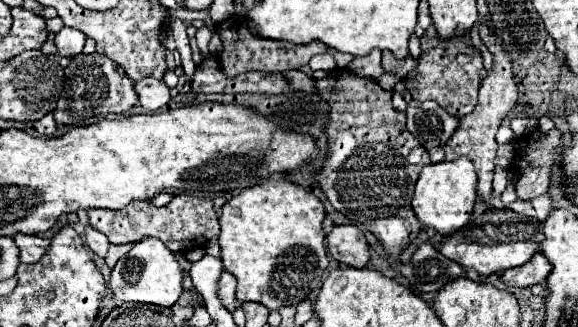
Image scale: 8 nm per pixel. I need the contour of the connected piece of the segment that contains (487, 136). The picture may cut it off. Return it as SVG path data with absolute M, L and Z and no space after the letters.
M481 20L477 24L479 28L479 36L481 42L489 48L489 52L493 54L493 68L487 72L487 76L481 80L481 88L479 88L479 102L475 106L475 110L467 116L463 116L459 120L459 126L455 130L455 134L449 138L449 142L445 144L445 160L453 160L455 156L467 156L473 164L475 164L475 172L479 176L477 182L477 194L489 202L491 198L491 180L493 180L493 160L495 160L495 152L497 152L497 142L495 142L495 132L501 126L501 120L509 114L509 110L517 104L517 84L513 80L513 64L511 64L511 56L505 52L501 38L491 32L489 22Z

